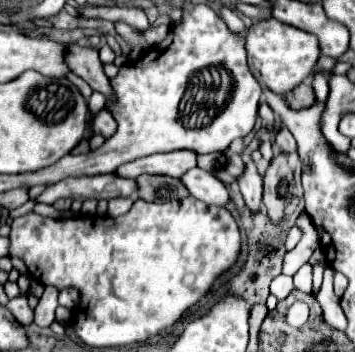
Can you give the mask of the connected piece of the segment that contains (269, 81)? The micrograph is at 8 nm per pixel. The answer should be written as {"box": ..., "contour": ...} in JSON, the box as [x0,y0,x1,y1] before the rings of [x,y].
{"box":[245,18,319,94],"contour":[[[277,18],[255,22],[247,32],[245,46],[247,46],[247,60],[251,74],[275,94],[289,92],[291,88],[305,82],[313,74],[319,58],[319,40],[313,34],[283,24]]]}

